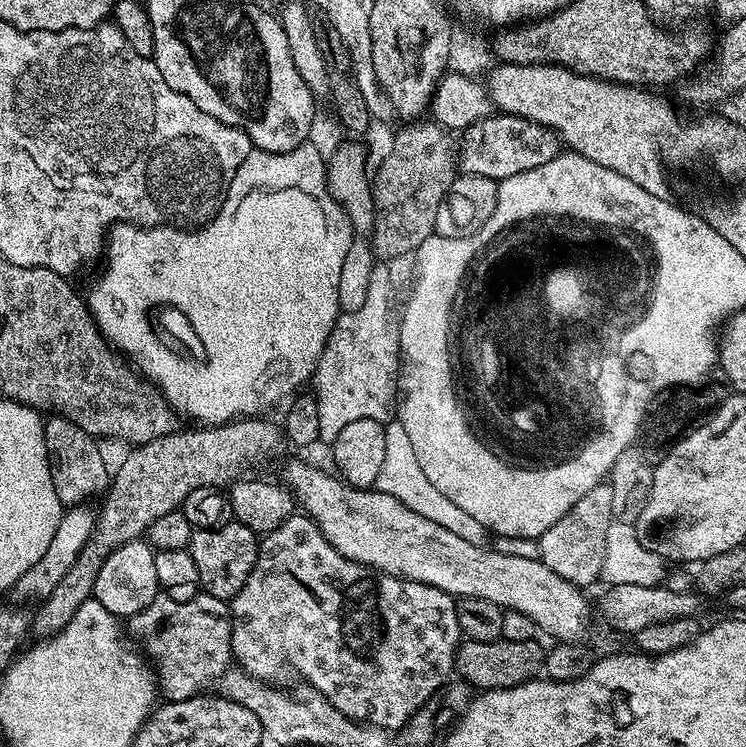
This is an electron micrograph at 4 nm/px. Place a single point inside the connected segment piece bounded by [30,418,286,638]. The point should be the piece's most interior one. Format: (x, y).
(154, 479)

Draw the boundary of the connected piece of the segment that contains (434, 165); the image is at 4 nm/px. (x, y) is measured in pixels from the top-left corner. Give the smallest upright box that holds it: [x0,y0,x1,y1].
[371,122,458,262]

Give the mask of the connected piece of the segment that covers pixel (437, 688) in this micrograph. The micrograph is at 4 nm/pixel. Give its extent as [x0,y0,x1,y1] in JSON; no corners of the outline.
[230,514,462,730]

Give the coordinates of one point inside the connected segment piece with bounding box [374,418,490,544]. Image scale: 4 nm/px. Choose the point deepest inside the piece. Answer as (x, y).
(401, 476)

